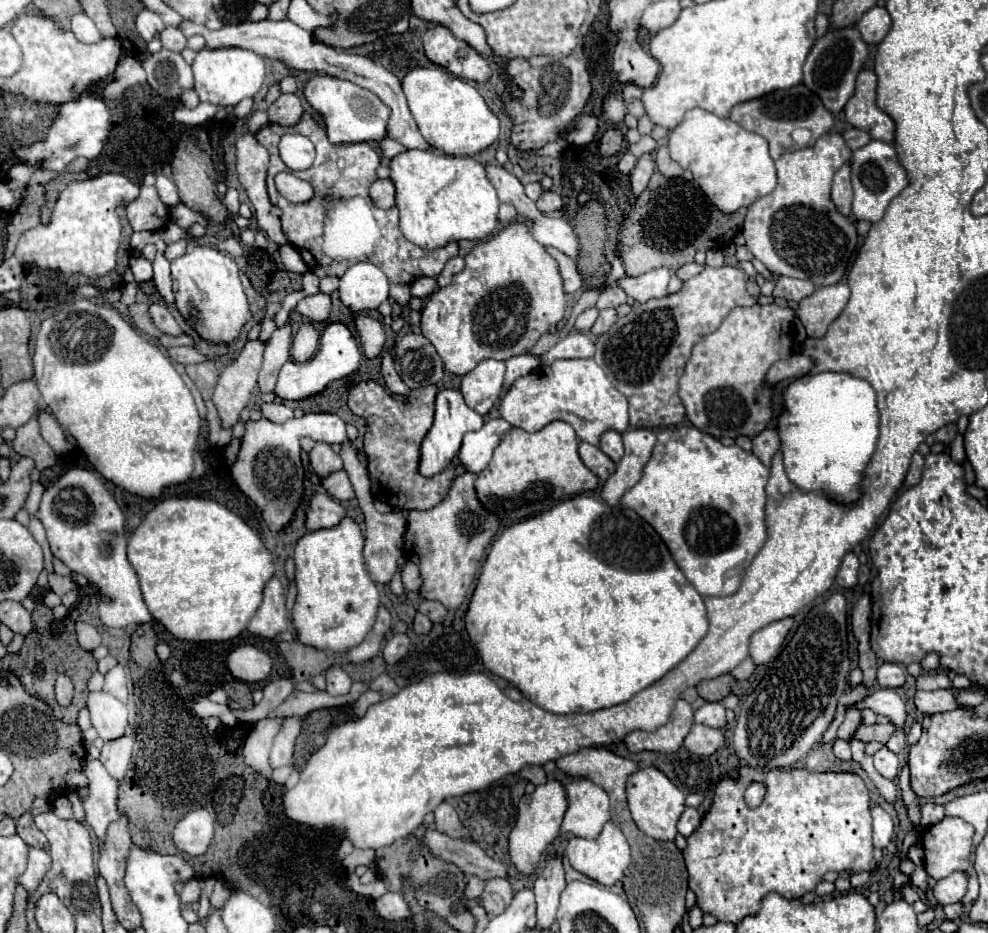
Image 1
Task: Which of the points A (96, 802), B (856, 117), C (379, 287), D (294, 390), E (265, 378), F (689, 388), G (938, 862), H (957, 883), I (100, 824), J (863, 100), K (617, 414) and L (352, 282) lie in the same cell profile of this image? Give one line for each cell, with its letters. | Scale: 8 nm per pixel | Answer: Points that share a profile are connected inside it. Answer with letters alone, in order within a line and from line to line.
A I
B J
C L
D
E
F
G
H
K

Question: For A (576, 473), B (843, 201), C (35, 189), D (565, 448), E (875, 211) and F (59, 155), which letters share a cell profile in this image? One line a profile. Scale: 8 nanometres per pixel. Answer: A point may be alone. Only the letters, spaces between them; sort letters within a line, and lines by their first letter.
A D
B
C
E
F

